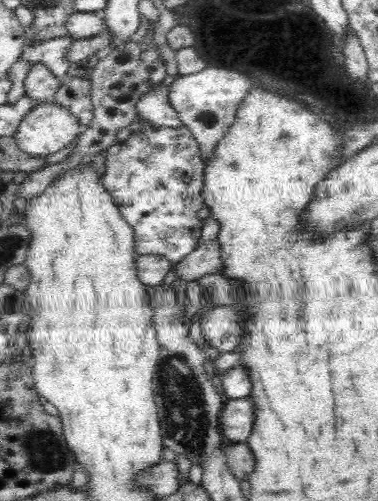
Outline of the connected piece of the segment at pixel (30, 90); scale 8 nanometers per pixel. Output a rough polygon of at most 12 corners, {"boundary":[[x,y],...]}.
{"boundary":[[34,63],[25,78],[30,99],[54,102],[58,77]]}

